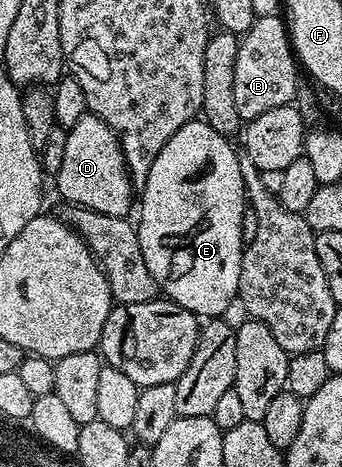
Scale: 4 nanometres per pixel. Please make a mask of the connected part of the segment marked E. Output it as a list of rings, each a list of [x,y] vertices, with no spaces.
[[[196,119],[185,123],[185,127],[181,127],[173,135],[173,139],[169,139],[169,143],[165,143],[165,147],[161,147],[161,155],[157,155],[157,159],[153,159],[153,167],[149,167],[149,179],[145,179],[145,187],[141,191],[143,202],[138,202],[137,213],[139,209],[139,221],[137,220],[137,228],[139,231],[139,242],[141,243],[141,255],[145,255],[145,263],[149,267],[149,275],[153,275],[153,279],[159,285],[159,292],[168,301],[176,301],[181,307],[185,307],[190,313],[195,314],[200,319],[219,319],[224,316],[223,313],[231,305],[231,300],[236,300],[239,292],[238,280],[241,279],[241,263],[243,250],[245,248],[241,239],[241,215],[245,208],[244,187],[242,183],[241,170],[238,166],[238,155],[236,146],[231,146],[232,142],[226,137],[222,137],[217,131],[213,131],[213,127],[209,127],[207,122],[202,119]]]

